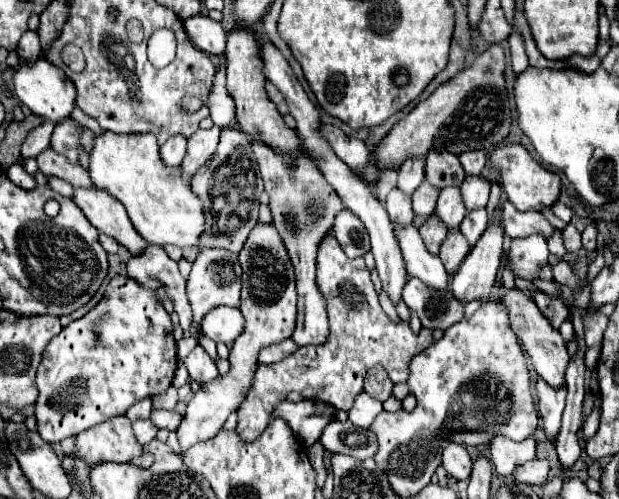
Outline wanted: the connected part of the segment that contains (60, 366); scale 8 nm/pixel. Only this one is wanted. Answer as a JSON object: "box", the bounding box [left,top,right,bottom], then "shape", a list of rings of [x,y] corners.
{"box":[36,275,178,445],"shape":[[[116,275],[108,283],[102,301],[82,319],[66,325],[44,351],[42,365],[36,373],[36,419],[40,427],[40,437],[46,443],[56,445],[66,437],[74,437],[84,429],[108,421],[110,417],[124,415],[134,401],[162,395],[172,385],[176,363],[178,357],[170,315],[158,301],[156,291],[142,289],[138,281],[130,281],[130,277],[126,275]]]}

